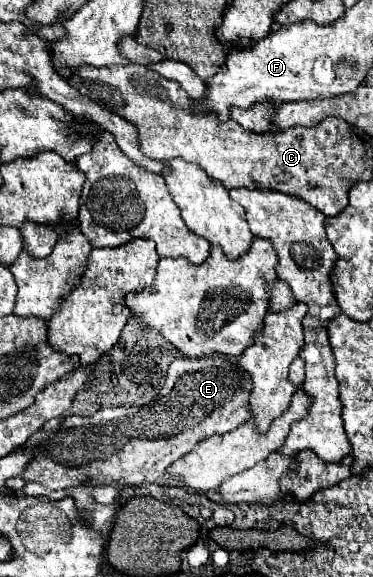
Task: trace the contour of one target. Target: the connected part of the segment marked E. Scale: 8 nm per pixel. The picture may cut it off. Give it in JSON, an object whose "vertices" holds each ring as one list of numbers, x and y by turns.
{"vertices":[[220,353,192,361,174,359,170,363,164,387,160,389,156,401,150,405,100,409,92,417,64,417,56,431,38,431,36,439,40,439,40,453,30,459,24,471,24,479,46,485,48,489,68,489,80,485,134,485,158,479,158,475,168,465,190,453,202,439,228,433,244,421,252,419,252,379,244,369,240,369,240,365,234,363,238,363,238,357]]}

